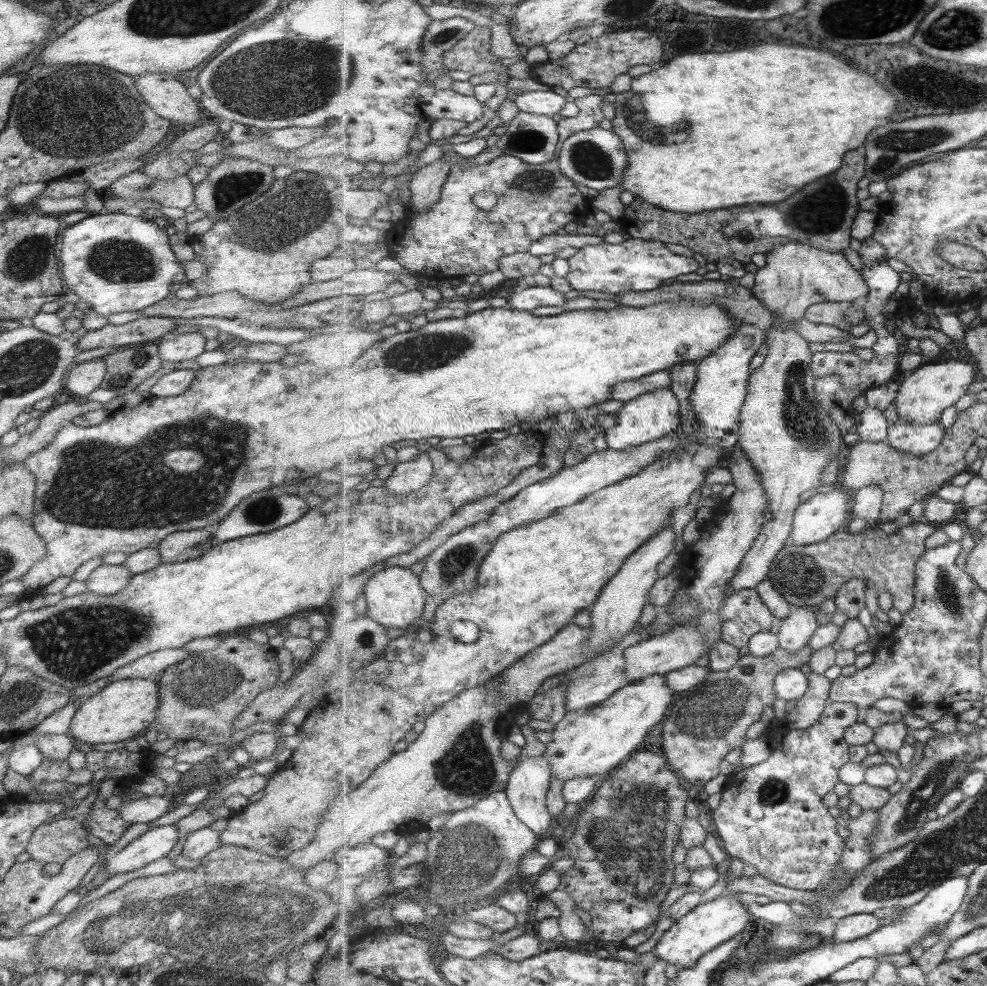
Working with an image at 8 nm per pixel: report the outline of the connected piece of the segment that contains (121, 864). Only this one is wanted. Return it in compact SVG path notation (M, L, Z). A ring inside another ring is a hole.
M174 824L152 827L122 850L107 858L105 869L108 876L140 870L158 858L167 857L178 842L178 835L178 829L174 827Z

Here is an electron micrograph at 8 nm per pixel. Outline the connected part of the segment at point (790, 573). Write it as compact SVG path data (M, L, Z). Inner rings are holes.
M914 520L907 527L900 528L900 531L893 535L887 534L876 525L869 526L862 533L851 533L849 530L842 530L831 536L827 541L817 542L813 545L802 545L791 542L786 545L779 554L779 557L772 564L770 578L774 581L776 588L794 605L794 607L813 606L818 607L828 598L836 598L838 591L850 580L857 578L866 579L868 588L878 587L882 592L888 591L894 598L894 606L903 614L915 609L917 601L917 566L919 560L927 553L926 540L936 534L938 526L931 526L930 521Z

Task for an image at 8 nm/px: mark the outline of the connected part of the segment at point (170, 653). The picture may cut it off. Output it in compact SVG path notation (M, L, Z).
M182 648L162 649L156 652L151 652L116 670L114 675L108 677L106 686L116 680L124 678L142 678L155 680L158 676L164 673L164 670L174 663L186 660L191 654Z

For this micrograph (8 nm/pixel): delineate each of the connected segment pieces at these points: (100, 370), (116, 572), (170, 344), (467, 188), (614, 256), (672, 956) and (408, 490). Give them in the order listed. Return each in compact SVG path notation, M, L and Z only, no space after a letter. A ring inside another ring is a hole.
M102 359L82 361L68 370L64 385L75 398L86 398L101 386L106 373L107 364Z
M102 564L90 573L87 584L88 591L99 595L118 594L132 580L133 574L124 564Z
M199 332L169 335L157 341L159 357L167 364L195 359L208 350L206 341Z
M588 95L586 97L577 98L575 103L581 108L580 116L576 118L566 118L562 117L558 121L558 130L560 130L560 144L558 144L558 150L556 150L556 158L547 162L546 164L530 164L517 156L512 156L511 154L504 154L489 163L483 165L476 165L472 167L472 165L468 164L466 161L466 157L462 156L458 153L451 153L446 156L446 160L450 161L453 166L453 171L449 176L447 183L443 187L442 193L442 200L438 202L438 204L434 204L426 214L408 214L406 215L406 220L402 222L402 224L398 224L400 228L398 228L398 232L400 234L404 234L404 236L388 236L388 240L390 240L390 246L392 246L392 250L396 250L391 255L398 260L398 262L405 267L406 269L410 269L415 271L419 276L427 273L429 275L433 275L434 277L438 276L443 278L447 277L462 277L468 276L468 274L476 274L480 276L484 276L484 274L490 274L491 272L496 272L500 270L500 262L502 262L502 258L506 258L506 256L512 256L511 254L516 254L517 252L528 252L532 249L532 246L536 240L542 240L542 238L546 236L552 236L555 234L557 230L564 229L566 224L570 224L570 222L578 223L580 221L586 220L592 214L594 214L592 200L587 199L582 192L580 192L580 188L578 188L578 183L574 182L571 178L568 178L568 175L562 170L560 166L560 153L563 151L562 147L563 144L567 139L569 139L573 134L577 132L582 132L584 129L590 129L600 127L600 122L607 118L604 108L606 106L606 102L604 101L604 96L601 97L600 95ZM480 192L494 192L498 199L499 203L497 204L496 208L492 209L490 212L485 212L474 202L474 196L476 194L480 194Z
M631 238L621 244L602 243L579 250L572 259L571 272L567 277L571 287L578 290L610 292L618 295L632 290L646 292L664 287L664 281L680 275L698 272L700 262L675 254L660 240L640 240Z
M723 894L717 899L701 904L681 918L660 941L655 953L668 965L683 966L684 969L698 966L705 954L740 936L748 928L752 915L750 906L743 902L740 896Z
M421 452L418 460L399 463L384 483L392 495L402 496L426 489L434 475L435 462L430 453Z

